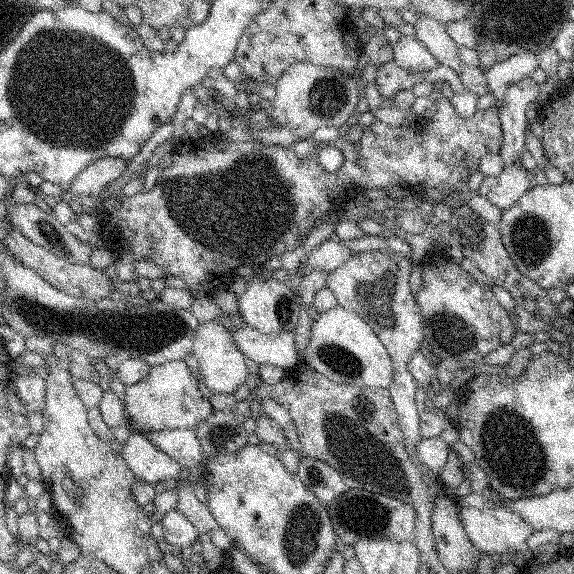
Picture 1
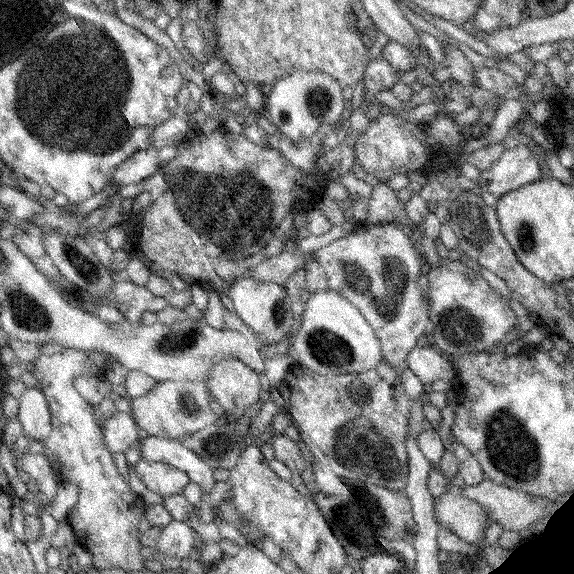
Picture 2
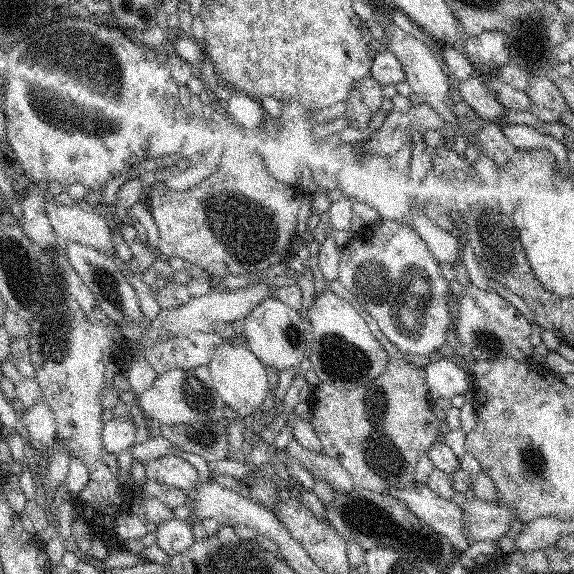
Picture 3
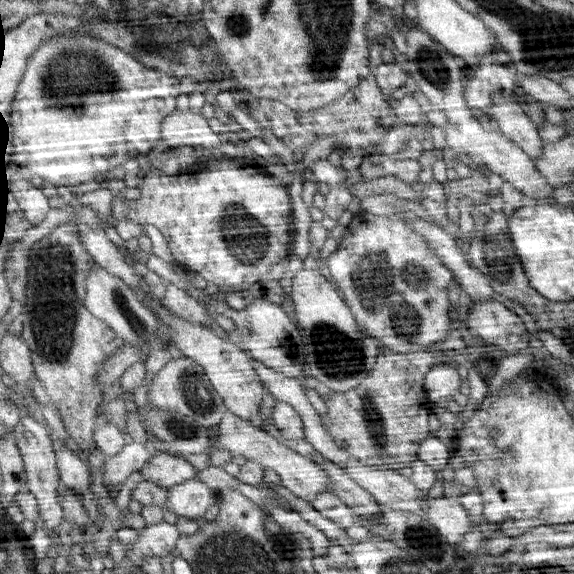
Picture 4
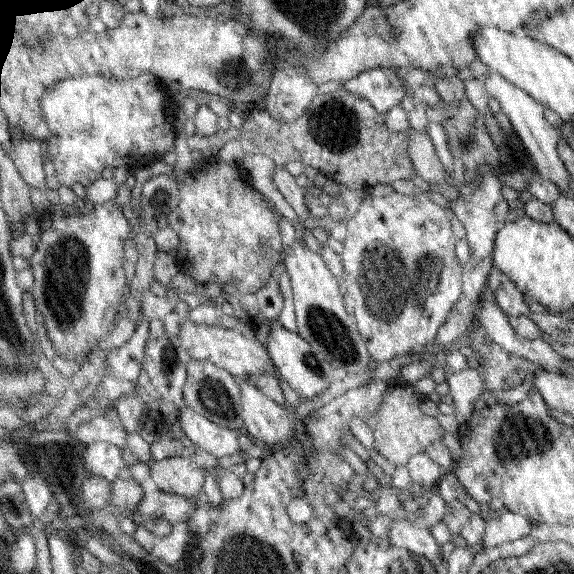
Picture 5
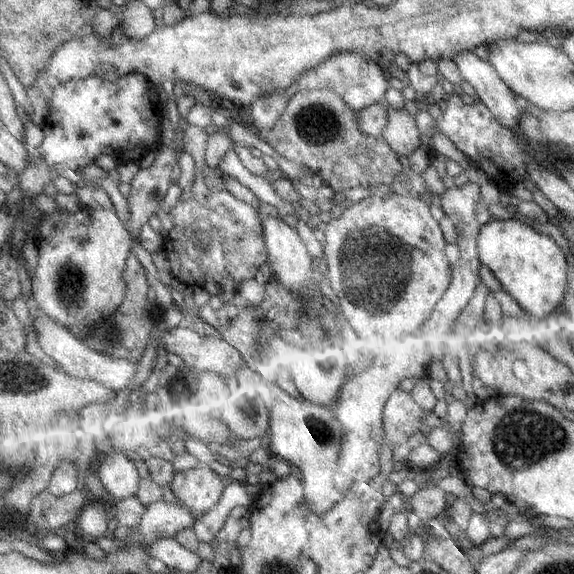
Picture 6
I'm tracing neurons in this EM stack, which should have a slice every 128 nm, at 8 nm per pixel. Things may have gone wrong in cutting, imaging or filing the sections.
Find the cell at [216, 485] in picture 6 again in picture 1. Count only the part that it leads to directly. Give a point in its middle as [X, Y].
[151, 466]

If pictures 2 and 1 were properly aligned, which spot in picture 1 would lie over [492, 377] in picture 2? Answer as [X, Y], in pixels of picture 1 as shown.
[498, 387]

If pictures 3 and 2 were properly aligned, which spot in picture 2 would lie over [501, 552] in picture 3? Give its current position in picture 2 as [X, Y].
[487, 540]

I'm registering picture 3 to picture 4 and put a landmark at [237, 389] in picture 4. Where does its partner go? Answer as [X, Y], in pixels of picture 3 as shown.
[245, 391]

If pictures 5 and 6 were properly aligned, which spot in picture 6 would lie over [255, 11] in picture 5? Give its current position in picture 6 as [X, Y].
[237, 4]

